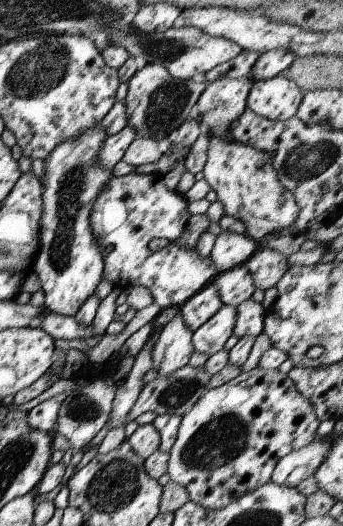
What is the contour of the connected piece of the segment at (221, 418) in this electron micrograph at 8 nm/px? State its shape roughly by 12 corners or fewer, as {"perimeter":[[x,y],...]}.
{"perimeter":[[257,366],[182,416],[167,473],[223,509],[318,439],[288,374]]}

